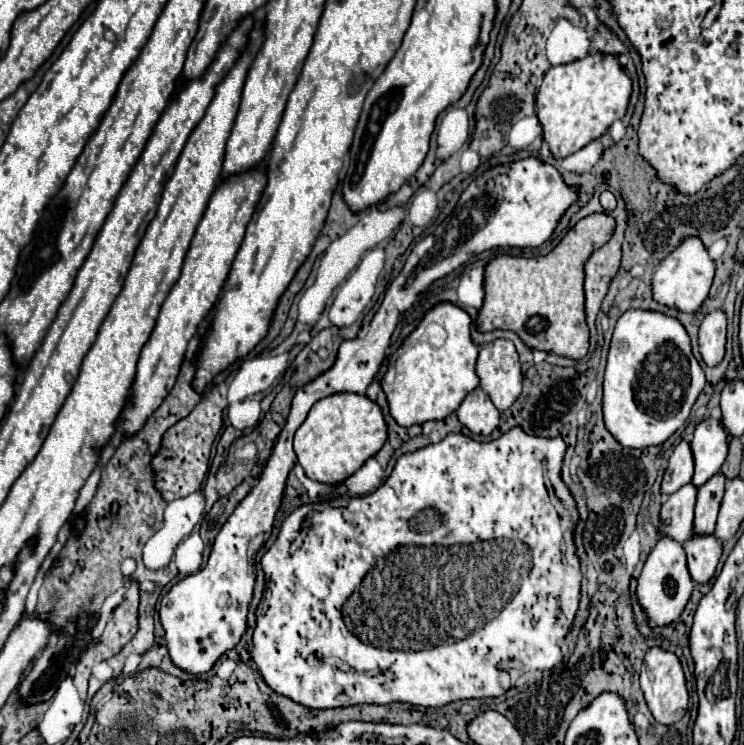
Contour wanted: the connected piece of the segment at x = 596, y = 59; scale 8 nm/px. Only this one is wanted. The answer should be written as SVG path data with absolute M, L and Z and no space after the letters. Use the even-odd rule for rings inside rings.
M593 52L581 60L549 68L537 90L537 116L553 156L565 158L603 136L613 120L625 116L631 90L633 82L613 54Z

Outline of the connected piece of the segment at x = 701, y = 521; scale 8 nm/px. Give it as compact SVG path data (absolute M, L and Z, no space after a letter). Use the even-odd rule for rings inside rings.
M717 472L707 484L699 488L697 506L695 506L695 534L713 534L715 520L719 514L719 500L723 500L723 488L727 484L727 476Z

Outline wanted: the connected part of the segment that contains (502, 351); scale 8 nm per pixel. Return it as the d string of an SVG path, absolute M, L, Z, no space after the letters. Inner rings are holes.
M501 338L495 340L493 346L481 348L477 358L477 376L493 404L499 410L509 408L519 398L523 386L523 372L515 344Z

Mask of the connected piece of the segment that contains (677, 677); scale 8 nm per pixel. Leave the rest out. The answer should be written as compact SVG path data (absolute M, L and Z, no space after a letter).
M661 646L649 648L641 668L641 690L645 694L645 700L649 704L653 718L659 724L675 724L685 716L687 704L689 704L689 692L685 686L685 674L683 674L681 662L675 652L665 650Z

